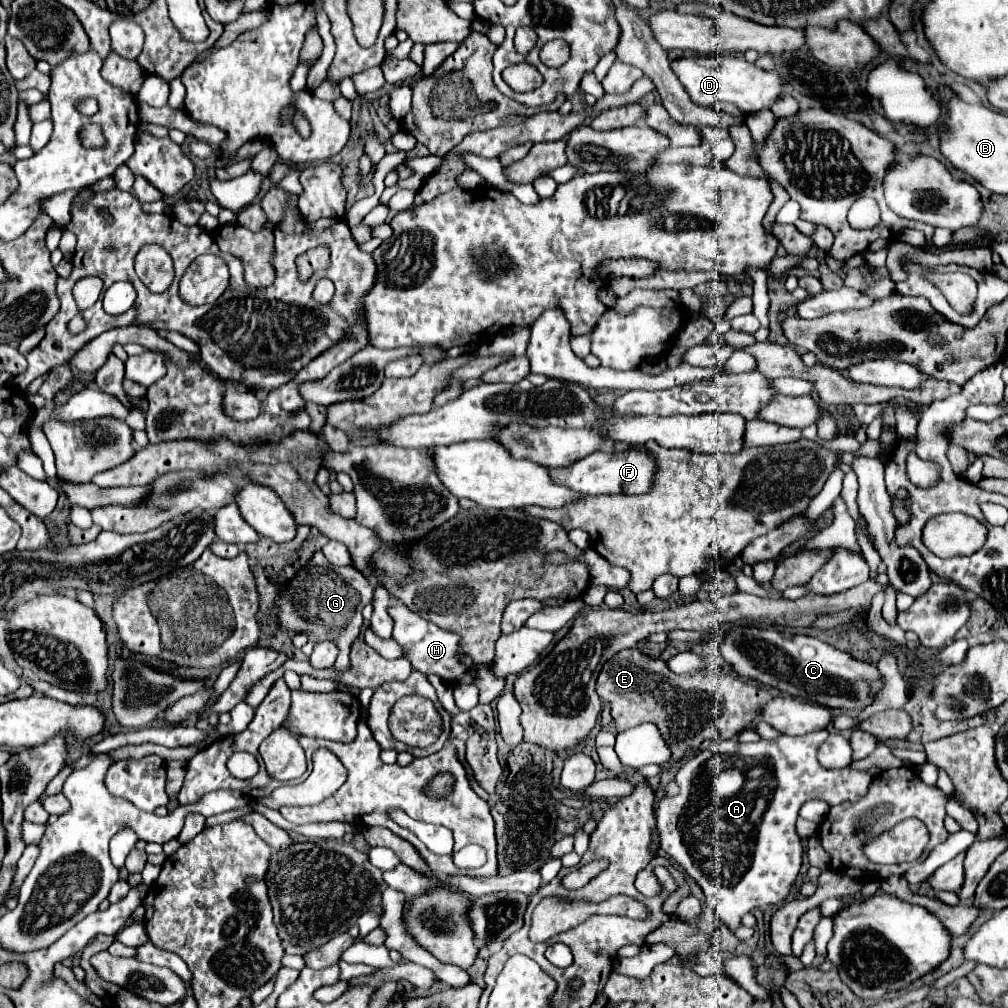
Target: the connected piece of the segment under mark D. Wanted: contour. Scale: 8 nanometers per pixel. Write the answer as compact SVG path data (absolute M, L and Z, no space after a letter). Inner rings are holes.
M684 56L672 62L672 70L698 106L722 108L724 104L732 104L748 116L758 110L770 110L782 98L784 78L746 62L742 56Z

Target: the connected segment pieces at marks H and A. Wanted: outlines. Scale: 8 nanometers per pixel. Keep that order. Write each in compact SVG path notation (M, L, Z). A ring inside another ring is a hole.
M402 602L394 604L394 640L402 646L402 652L410 660L412 668L424 670L424 674L436 674L448 683L474 683L480 690L480 704L490 704L492 700L496 700L506 686L506 678L498 678L490 666L474 664L460 650L458 634L424 620L420 614L408 610Z
M822 730L822 732L810 732L806 736L788 736L788 734L780 734L776 740L758 740L758 742L752 742L752 744L740 744L738 740L720 740L716 744L714 750L702 750L698 752L696 756L692 756L688 762L684 762L684 766L678 770L676 774L676 784L680 786L680 794L676 794L674 798L668 798L664 796L660 802L658 802L658 810L656 810L656 822L658 822L658 832L660 832L660 846L666 854L670 854L684 870L686 874L690 874L690 878L702 888L702 892L706 894L706 904L712 906L718 914L718 918L722 918L722 922L726 922L730 928L736 928L740 918L750 912L752 908L758 908L758 906L766 906L766 904L780 904L788 894L790 894L790 888L800 872L800 866L802 866L802 854L804 854L804 848L802 848L802 840L796 832L796 818L798 818L798 810L804 802L812 800L812 798L820 798L820 800L826 800L830 806L836 806L840 802L858 802L866 792L868 792L868 786L872 782L872 778L866 774L866 772L860 772L860 770L854 770L854 768L844 768L844 770L826 770L820 766L818 762L818 746L828 738L828 730Z

